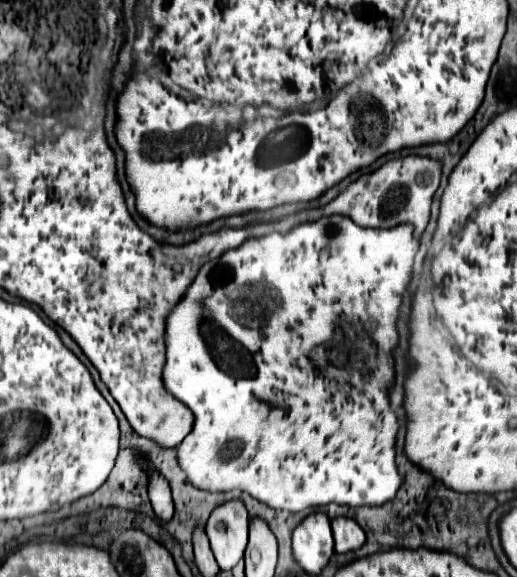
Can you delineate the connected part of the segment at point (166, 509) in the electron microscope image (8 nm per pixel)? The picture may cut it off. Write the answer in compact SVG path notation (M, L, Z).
M156 472L154 476L150 476L150 502L152 502L152 508L156 512L156 516L162 520L162 522L168 522L172 520L174 516L174 504L172 504L172 496L170 496L170 486L166 484L164 478L160 478Z

